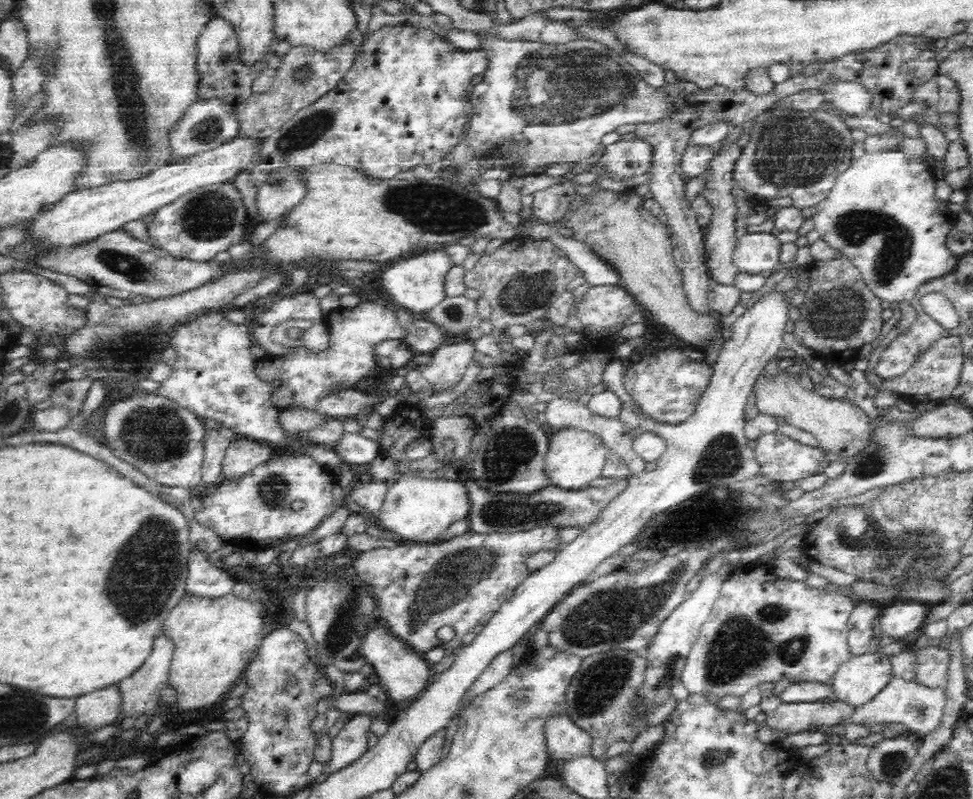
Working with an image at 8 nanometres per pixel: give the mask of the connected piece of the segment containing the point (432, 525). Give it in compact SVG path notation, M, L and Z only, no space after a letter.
M415 473L414 476L404 475L398 477L387 486L382 500L382 505L376 513L378 526L384 530L395 531L403 539L418 541L430 541L440 532L443 532L450 524L463 520L467 516L470 507L468 488L461 481L443 478L430 478L430 476Z

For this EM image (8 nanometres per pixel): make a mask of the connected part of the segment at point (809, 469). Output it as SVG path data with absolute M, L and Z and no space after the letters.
M778 429L774 430L774 432L758 434L756 438L748 440L747 444L748 449L752 451L754 461L756 461L755 476L762 476L762 478L772 480L772 482L798 482L814 473L823 472L826 467L820 450L809 445L802 444L802 442L792 440L792 436L788 437Z

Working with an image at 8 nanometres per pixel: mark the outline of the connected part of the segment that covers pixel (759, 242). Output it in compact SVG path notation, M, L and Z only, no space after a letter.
M750 232L737 238L732 264L748 274L764 274L779 264L781 243L770 232Z

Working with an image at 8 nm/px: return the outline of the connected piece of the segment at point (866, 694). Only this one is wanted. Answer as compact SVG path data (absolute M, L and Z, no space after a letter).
M869 650L852 655L831 676L832 686L838 700L850 706L867 703L892 676L891 657Z

